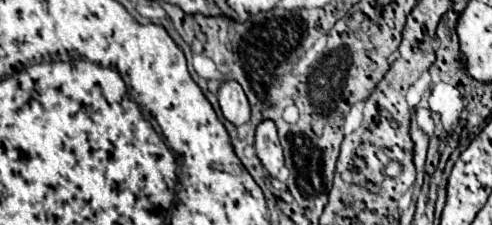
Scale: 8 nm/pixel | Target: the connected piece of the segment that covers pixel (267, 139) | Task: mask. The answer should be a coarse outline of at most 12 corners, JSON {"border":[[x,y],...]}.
{"border":[[276,125],[256,129],[256,155],[270,177],[284,165]]}

